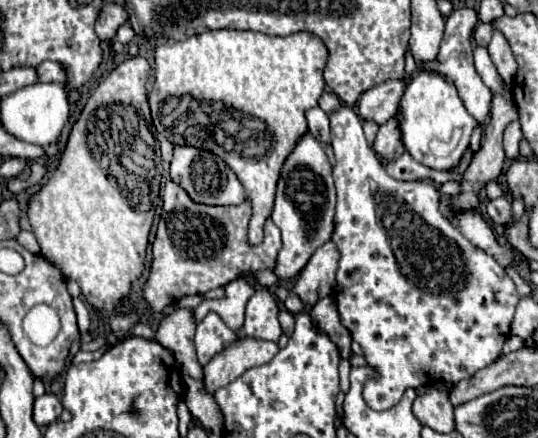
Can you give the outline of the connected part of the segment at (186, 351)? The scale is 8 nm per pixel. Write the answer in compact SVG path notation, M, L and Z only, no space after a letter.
M178 309L158 320L158 342L176 350L176 358L180 358L182 370L192 378L202 378L202 366L196 362L194 352L194 335L196 322L191 309Z

